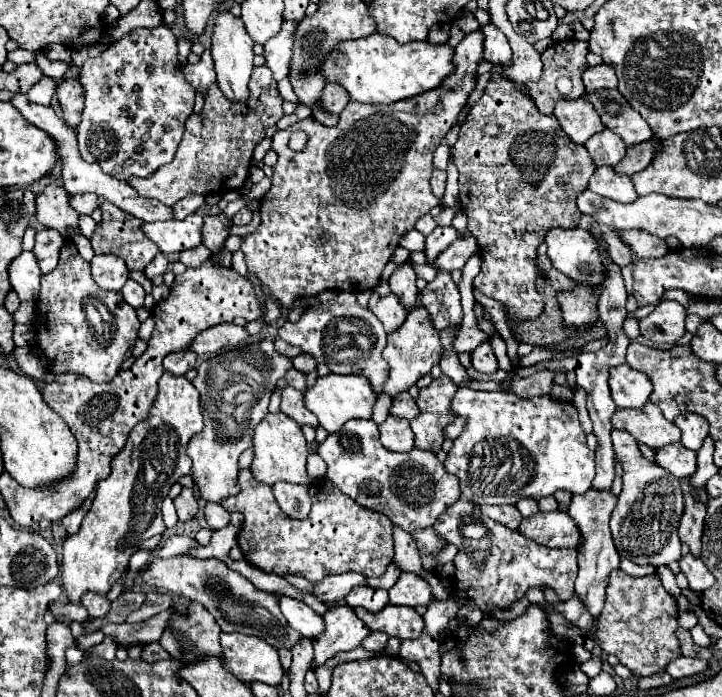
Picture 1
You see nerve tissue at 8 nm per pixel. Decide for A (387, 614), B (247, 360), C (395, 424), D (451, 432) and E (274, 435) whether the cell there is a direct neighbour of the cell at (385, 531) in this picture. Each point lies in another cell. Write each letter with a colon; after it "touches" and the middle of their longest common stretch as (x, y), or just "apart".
A: apart
B: touches (238, 486)
C: apart
D: apart
E: touches (258, 480)

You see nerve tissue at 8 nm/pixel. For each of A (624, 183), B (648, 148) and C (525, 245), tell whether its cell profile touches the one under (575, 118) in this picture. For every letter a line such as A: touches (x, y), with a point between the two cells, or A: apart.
A: apart
B: apart
C: touches (564, 131)

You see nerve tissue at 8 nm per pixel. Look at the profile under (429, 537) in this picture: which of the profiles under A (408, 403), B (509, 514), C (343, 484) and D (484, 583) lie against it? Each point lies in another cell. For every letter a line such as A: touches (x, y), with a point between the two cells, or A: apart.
A: apart
B: apart
C: touches (421, 528)
D: touches (439, 534)

